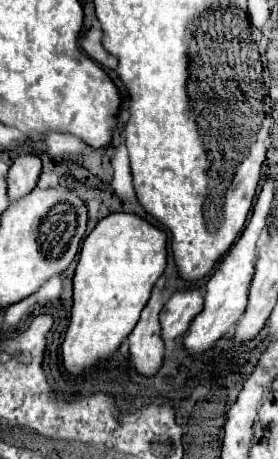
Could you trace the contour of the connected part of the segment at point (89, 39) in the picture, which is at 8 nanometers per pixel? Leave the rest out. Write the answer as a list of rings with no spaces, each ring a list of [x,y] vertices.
[[[94,25],[92,29],[88,29],[88,33],[80,39],[82,49],[86,51],[88,57],[92,57],[98,65],[106,67],[106,69],[116,69],[118,67],[118,59],[112,57],[104,47],[102,47],[102,29],[98,25]]]

